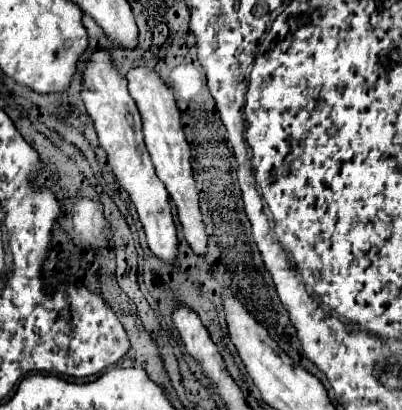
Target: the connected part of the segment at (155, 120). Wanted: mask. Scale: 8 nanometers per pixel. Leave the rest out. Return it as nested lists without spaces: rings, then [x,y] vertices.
[[[150,67],[130,69],[126,73],[126,81],[128,81],[128,91],[130,91],[132,99],[136,101],[138,109],[140,109],[140,115],[142,115],[142,127],[144,127],[144,139],[146,139],[148,153],[154,161],[158,177],[164,181],[168,193],[170,193],[170,199],[174,201],[174,205],[178,209],[178,221],[182,223],[184,237],[186,237],[188,245],[192,247],[192,251],[198,257],[204,257],[208,253],[208,237],[206,237],[206,229],[204,229],[204,223],[202,223],[202,213],[200,213],[200,207],[198,207],[200,193],[196,189],[196,181],[194,181],[192,165],[190,165],[192,149],[190,149],[186,137],[184,137],[184,129],[182,129],[182,123],[180,123],[180,109],[174,101],[174,91]]]

